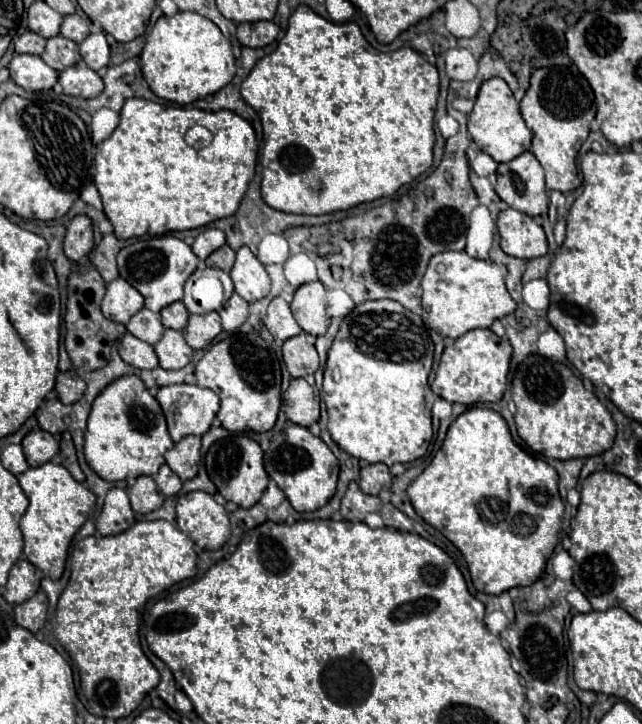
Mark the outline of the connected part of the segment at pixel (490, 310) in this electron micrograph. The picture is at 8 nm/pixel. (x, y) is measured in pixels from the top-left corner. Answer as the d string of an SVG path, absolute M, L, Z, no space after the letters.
M446 251L431 258L428 270L436 270L438 284L428 308L428 324L440 336L460 338L474 328L490 328L494 320L514 312L516 302L506 290L506 268L490 260L470 258L466 252Z

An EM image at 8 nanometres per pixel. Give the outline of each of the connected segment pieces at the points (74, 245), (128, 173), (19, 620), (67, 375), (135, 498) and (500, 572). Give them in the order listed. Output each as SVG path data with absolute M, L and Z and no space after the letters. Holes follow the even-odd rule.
M78 214L72 218L66 238L64 238L64 252L72 262L82 260L88 256L88 252L94 246L94 234L92 234L92 220L84 214Z
M144 98L126 100L120 112L120 124L112 136L96 146L96 186L104 202L104 214L114 226L118 240L132 236L160 236L176 230L192 230L214 220L228 218L238 210L238 204L254 178L258 158L258 142L252 126L230 110L206 112L198 108L162 106ZM200 124L214 132L214 140L204 150L186 146L184 134L190 126Z
M38 590L30 600L18 604L14 608L16 612L16 624L30 630L30 632L38 632L44 622L46 622L46 612L48 612L48 604L46 604L46 592Z
M68 370L68 372L58 372L56 376L56 392L62 404L74 404L82 398L86 390L86 382L84 378L78 376L76 370Z
M150 476L136 478L136 482L126 492L134 512L138 514L148 514L164 504L164 496L158 492L158 486Z
M470 408L450 424L438 454L408 486L408 498L418 516L440 530L462 552L478 592L502 594L510 588L532 584L544 572L546 558L560 540L564 504L558 492L556 470L524 452L512 440L506 420L490 408Z

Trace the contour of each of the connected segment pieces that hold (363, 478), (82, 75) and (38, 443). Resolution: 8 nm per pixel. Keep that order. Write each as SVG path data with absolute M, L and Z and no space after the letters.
M366 464L360 472L360 490L376 496L382 488L390 488L392 474L386 464Z
M82 60L76 62L74 66L62 70L58 82L60 82L64 94L80 96L80 98L94 98L104 88L102 78L92 68L88 68Z
M38 430L38 432L30 432L24 436L22 448L30 466L42 466L50 462L52 456L58 452L58 442L54 440L50 432Z

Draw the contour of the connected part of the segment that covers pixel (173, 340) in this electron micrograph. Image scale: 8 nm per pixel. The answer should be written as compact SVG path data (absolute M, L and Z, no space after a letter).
M166 330L162 340L156 342L154 346L160 366L166 370L180 370L184 368L190 360L194 350L186 344L184 334L180 330Z

